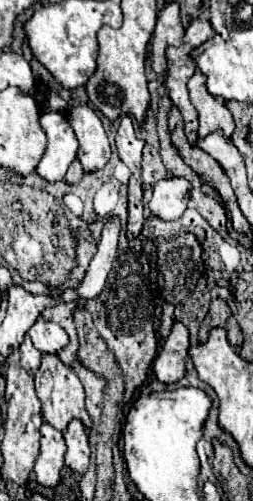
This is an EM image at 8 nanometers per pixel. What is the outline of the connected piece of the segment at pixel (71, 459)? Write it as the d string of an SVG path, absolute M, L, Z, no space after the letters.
M73 419L69 427L63 431L65 443L67 443L67 453L65 453L65 465L73 469L75 473L85 473L89 467L89 441L87 441L87 431L79 419Z

